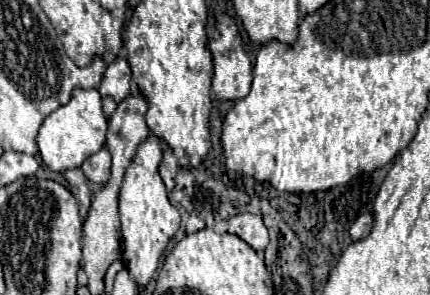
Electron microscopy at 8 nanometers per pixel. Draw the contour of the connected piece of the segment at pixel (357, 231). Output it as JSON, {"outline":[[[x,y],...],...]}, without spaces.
{"outline":[[[365,213],[361,217],[357,217],[357,221],[353,223],[351,227],[351,237],[357,241],[357,239],[363,239],[371,233],[371,225],[373,225],[373,215],[371,213]]]}

